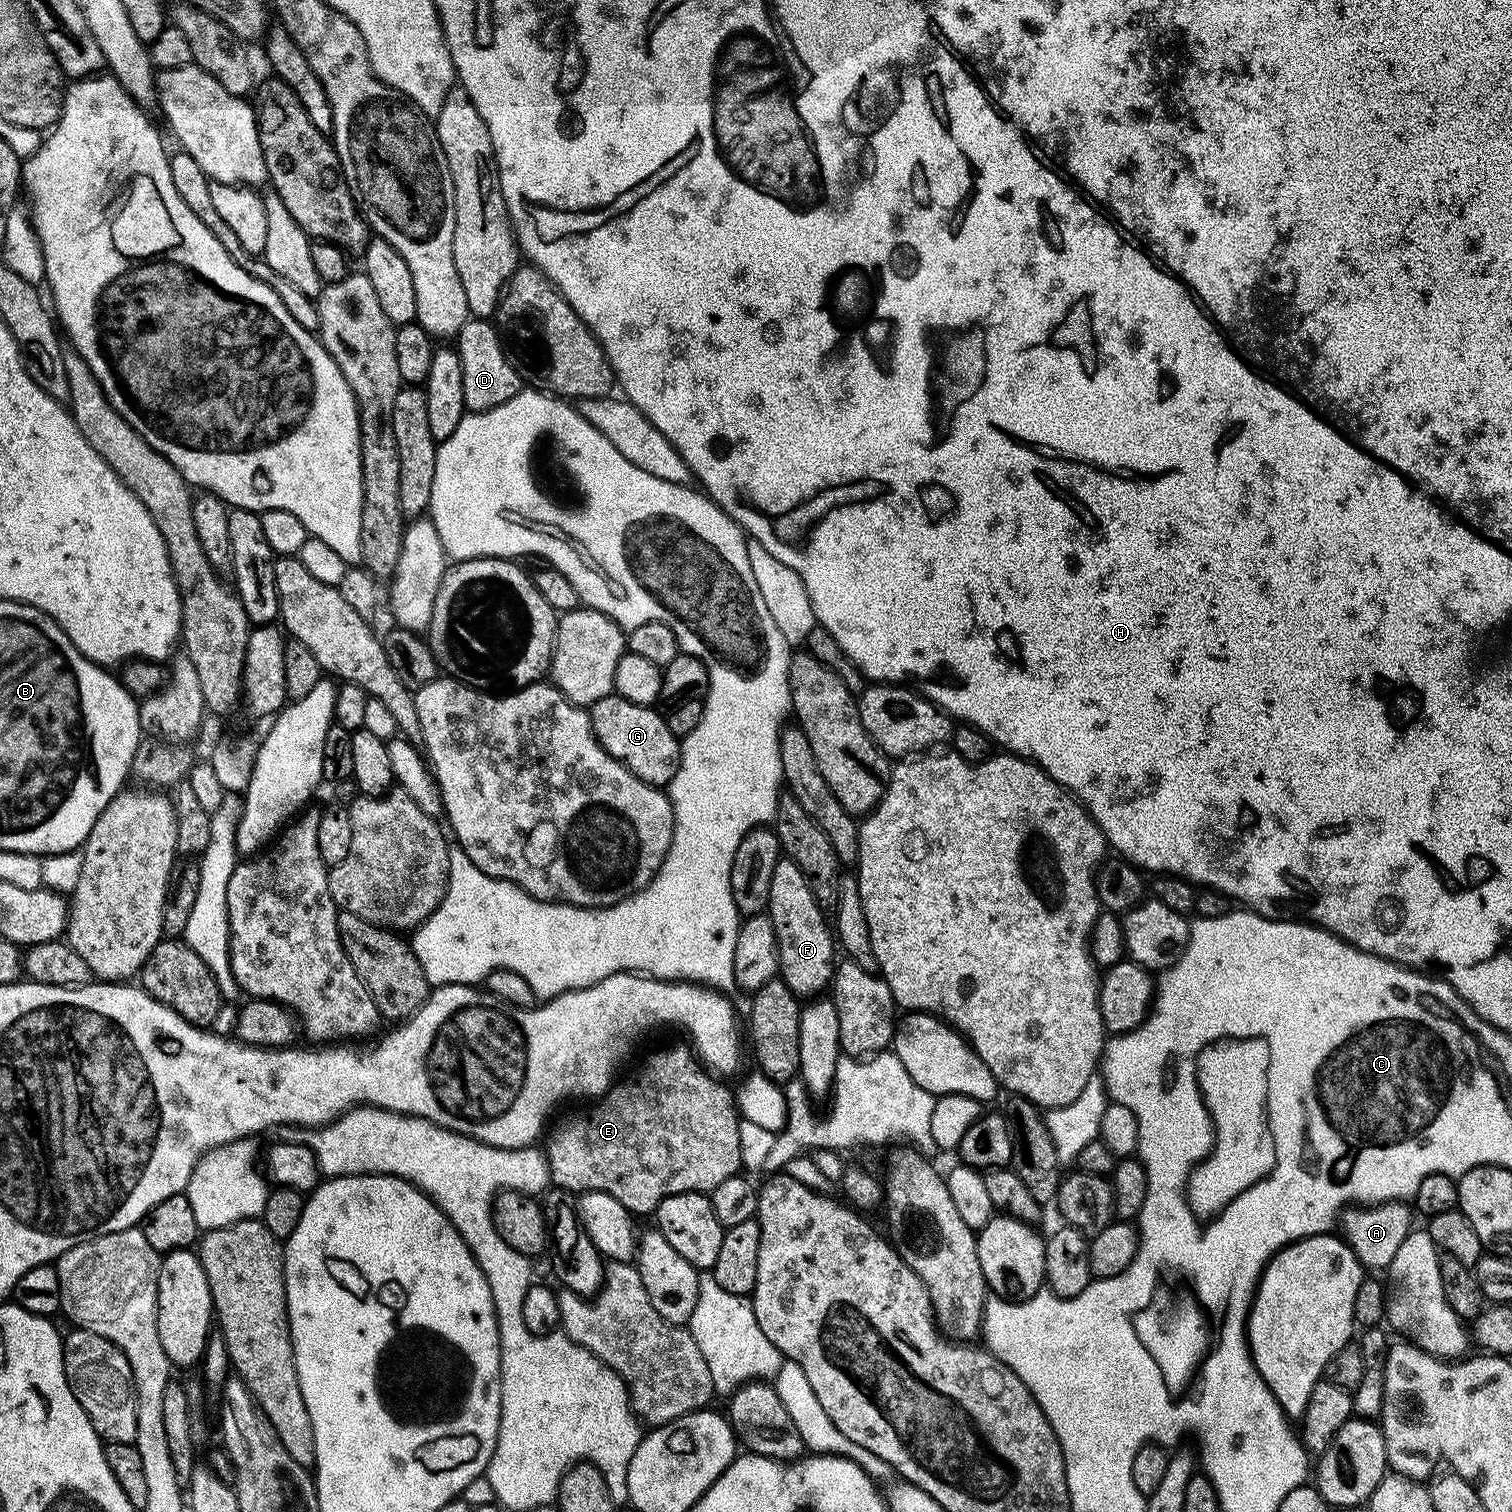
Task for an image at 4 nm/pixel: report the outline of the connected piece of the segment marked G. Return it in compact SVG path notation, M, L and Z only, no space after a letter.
M615 694L606 698L598 698L590 706L590 715L592 718L592 733L596 735L596 741L606 750L610 758L614 758L622 766L626 766L628 772L632 772L639 780L647 784L653 784L658 789L663 789L671 784L674 774L680 765L680 746L681 741L670 734L670 726L663 715L656 713L655 707L647 704L635 704L626 698Z

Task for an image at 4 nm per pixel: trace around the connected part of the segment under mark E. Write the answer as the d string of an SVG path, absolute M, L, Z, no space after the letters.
M687 1043L656 1052L633 1080L621 1079L589 1108L572 1112L552 1132L546 1155L551 1183L565 1192L601 1192L618 1198L637 1217L655 1213L666 1198L683 1192L711 1194L726 1178L741 1171L739 1124L742 1119L733 1089L705 1068Z

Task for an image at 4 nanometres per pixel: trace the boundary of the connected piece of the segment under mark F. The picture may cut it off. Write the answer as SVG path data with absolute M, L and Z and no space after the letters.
M781 858L778 866L774 866L766 914L772 919L776 935L779 979L784 980L786 986L790 986L790 990L800 998L812 998L823 993L820 991L831 985L838 948L829 921L828 924L824 921L825 909L814 898L806 882L806 874L802 874L793 860Z

